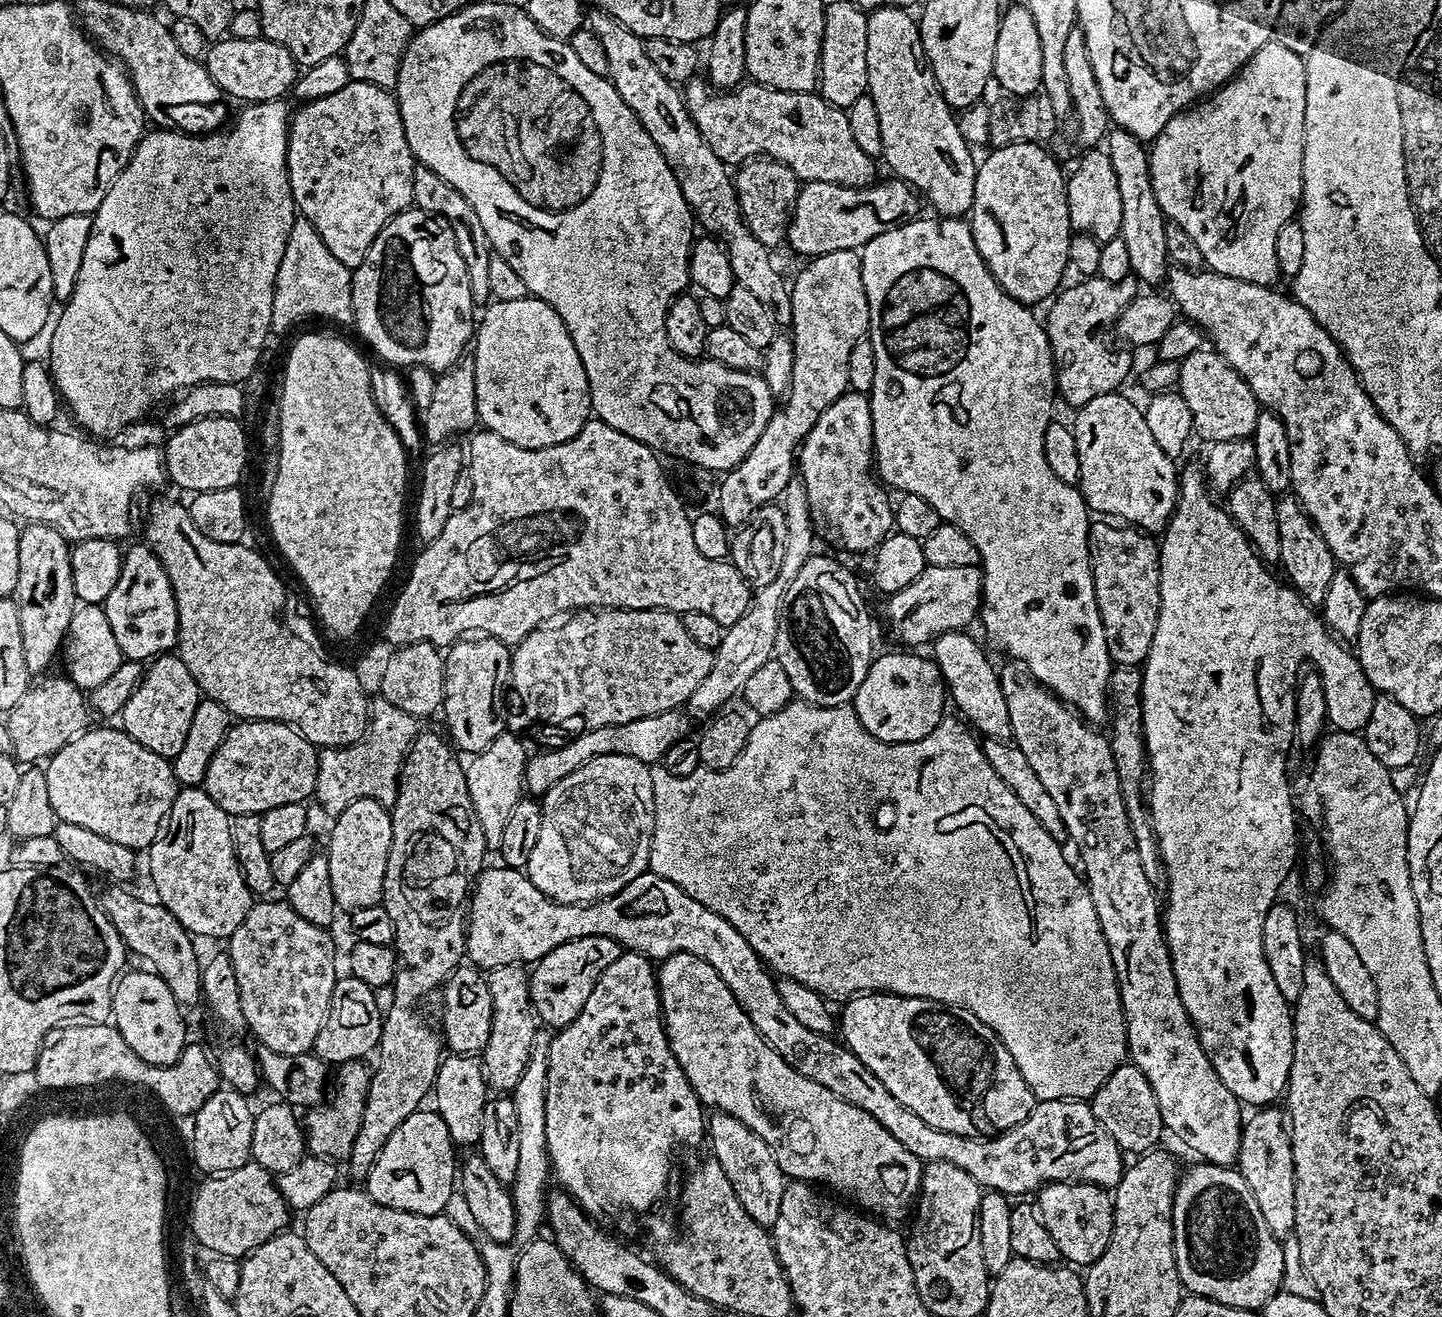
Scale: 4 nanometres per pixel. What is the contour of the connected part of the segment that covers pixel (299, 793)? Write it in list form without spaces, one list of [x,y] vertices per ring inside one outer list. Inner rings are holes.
[[[240,720],[229,727],[218,750],[214,750],[214,758],[210,758],[202,787],[229,817],[254,816],[266,810],[274,810],[274,806],[307,801],[307,796],[309,799],[315,793],[317,774],[317,745],[311,744],[291,724],[280,724],[276,720]]]

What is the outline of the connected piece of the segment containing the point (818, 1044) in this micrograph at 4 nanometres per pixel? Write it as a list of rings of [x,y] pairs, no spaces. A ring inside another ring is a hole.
[[[488,866],[475,877],[474,887],[470,892],[470,907],[466,912],[464,938],[467,959],[475,967],[487,970],[507,964],[520,964],[525,962],[524,960],[535,962],[550,954],[550,950],[583,936],[610,938],[618,942],[621,949],[639,952],[653,962],[665,960],[666,957],[678,952],[694,954],[702,958],[702,962],[710,962],[710,966],[718,970],[722,982],[730,986],[730,994],[738,998],[742,1010],[746,1010],[746,1018],[750,1018],[758,1034],[762,1034],[762,1038],[787,1064],[794,1066],[798,1074],[818,1082],[818,1086],[826,1086],[830,1094],[850,1102],[850,1106],[866,1110],[866,1114],[870,1114],[874,1122],[890,1130],[890,1134],[898,1138],[898,1142],[902,1142],[902,1146],[906,1146],[906,1150],[910,1150],[910,1154],[914,1154],[920,1161],[954,1162],[954,1166],[966,1170],[966,1174],[970,1174],[970,1178],[974,1178],[974,1182],[978,1182],[981,1189],[1002,1192],[1009,1198],[1020,1198],[1023,1197],[1020,1196],[1023,1192],[1032,1194],[1045,1184],[1057,1184],[1063,1180],[1096,1184],[1099,1188],[1112,1190],[1122,1178],[1126,1167],[1125,1157],[1114,1142],[1114,1138],[1106,1134],[1102,1122],[1094,1118],[1092,1105],[1086,1100],[1041,1100],[1032,1107],[1032,1112],[1026,1119],[1018,1122],[1018,1126],[987,1138],[950,1134],[922,1122],[922,1118],[918,1118],[914,1110],[906,1110],[906,1106],[902,1106],[902,1102],[898,1102],[898,1098],[894,1098],[894,1094],[890,1094],[890,1090],[886,1090],[886,1086],[882,1086],[882,1082],[878,1082],[878,1078],[874,1078],[874,1074],[870,1074],[870,1070],[866,1070],[860,1059],[839,1039],[831,1040],[833,1038],[831,1035],[806,1030],[806,1026],[802,1026],[802,1022],[798,1022],[798,1018],[790,1014],[786,1002],[782,1002],[778,994],[773,973],[760,959],[754,946],[750,946],[750,942],[746,942],[746,938],[742,938],[742,934],[738,934],[738,930],[734,930],[734,926],[730,926],[730,922],[726,922],[722,914],[714,914],[714,910],[690,898],[690,894],[674,886],[674,882],[650,870],[638,874],[634,882],[622,886],[622,890],[618,890],[613,896],[587,904],[556,903],[546,894],[542,894],[542,890],[538,890],[538,886],[534,886],[534,882],[530,882],[527,874],[518,868]]]

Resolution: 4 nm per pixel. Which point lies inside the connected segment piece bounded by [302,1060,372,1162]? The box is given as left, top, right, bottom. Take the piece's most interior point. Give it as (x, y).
(330, 1131)

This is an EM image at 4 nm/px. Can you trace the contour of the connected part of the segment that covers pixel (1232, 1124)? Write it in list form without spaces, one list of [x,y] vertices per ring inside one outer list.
[[[1009,659],[1007,663],[1005,668],[999,669],[999,673],[1002,694],[1006,694],[1006,706],[1010,709],[1012,740],[1020,747],[1022,754],[1026,754],[1039,780],[1054,797],[1058,814],[1062,814],[1062,822],[1068,831],[1068,840],[1076,847],[1084,863],[1082,875],[1094,902],[1094,914],[1098,914],[1098,926],[1102,926],[1102,934],[1110,950],[1116,985],[1120,991],[1128,1039],[1128,1060],[1138,1066],[1142,1074],[1146,1074],[1146,1082],[1150,1082],[1150,1090],[1154,1090],[1154,1098],[1158,1098],[1158,1110],[1169,1133],[1173,1132],[1190,1151],[1197,1152],[1201,1161],[1235,1165],[1245,1121],[1245,1117],[1240,1116],[1242,1105],[1238,1097],[1226,1090],[1226,1082],[1218,1078],[1218,1070],[1214,1070],[1206,1050],[1202,1050],[1196,1027],[1186,1014],[1186,1006],[1182,1006],[1178,982],[1174,978],[1172,955],[1164,937],[1162,904],[1156,901],[1158,888],[1150,882],[1150,878],[1146,878],[1146,870],[1142,870],[1142,858],[1138,854],[1126,802],[1122,798],[1118,770],[1114,766],[1114,754],[1108,745],[1109,737],[1105,733],[1103,736],[1095,732],[1092,729],[1095,727],[1075,708],[1065,704],[1036,680],[1021,660]]]

